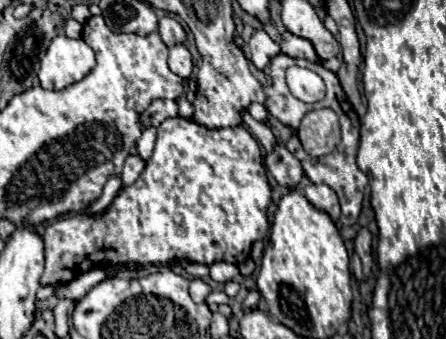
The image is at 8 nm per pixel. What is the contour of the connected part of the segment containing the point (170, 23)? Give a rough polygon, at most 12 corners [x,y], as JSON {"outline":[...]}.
{"outline":[[172,17],[158,19],[158,35],[166,47],[182,43],[182,25]]}

